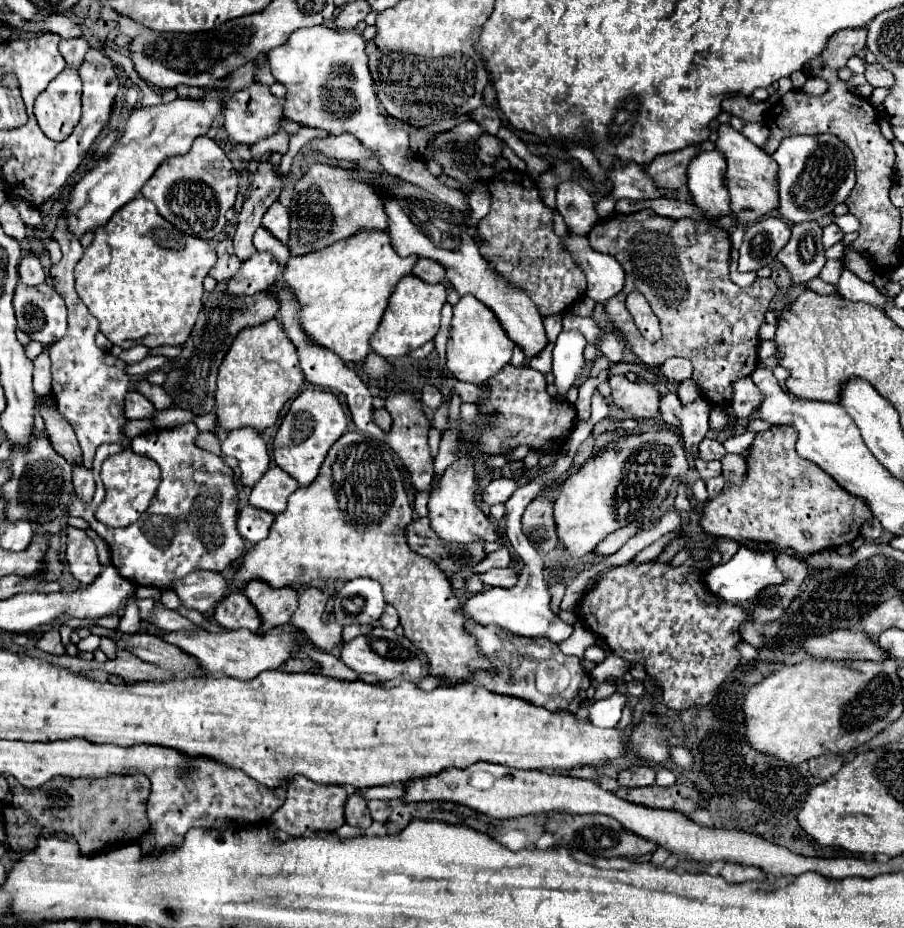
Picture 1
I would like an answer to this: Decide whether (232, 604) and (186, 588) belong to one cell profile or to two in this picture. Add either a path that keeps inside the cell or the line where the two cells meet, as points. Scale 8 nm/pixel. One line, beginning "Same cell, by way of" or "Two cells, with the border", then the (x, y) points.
Two cells, with the border (212, 616), (212, 613), (217, 608), (217, 605), (231, 591)

